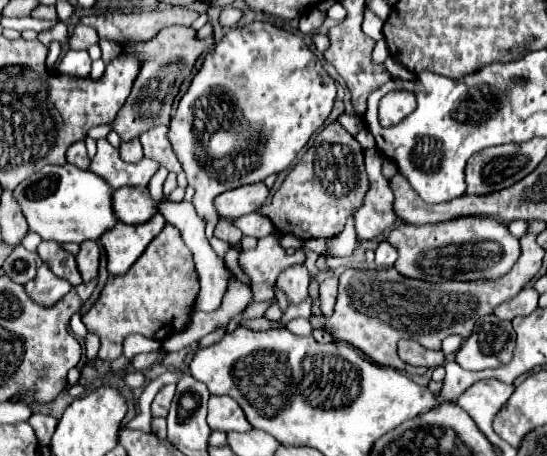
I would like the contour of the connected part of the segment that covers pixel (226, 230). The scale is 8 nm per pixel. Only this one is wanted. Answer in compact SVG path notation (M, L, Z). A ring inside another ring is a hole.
M219 218L217 226L215 226L215 236L221 238L221 240L225 240L225 242L229 242L231 246L237 244L243 238L241 230L233 224L233 220L227 220L227 218Z

